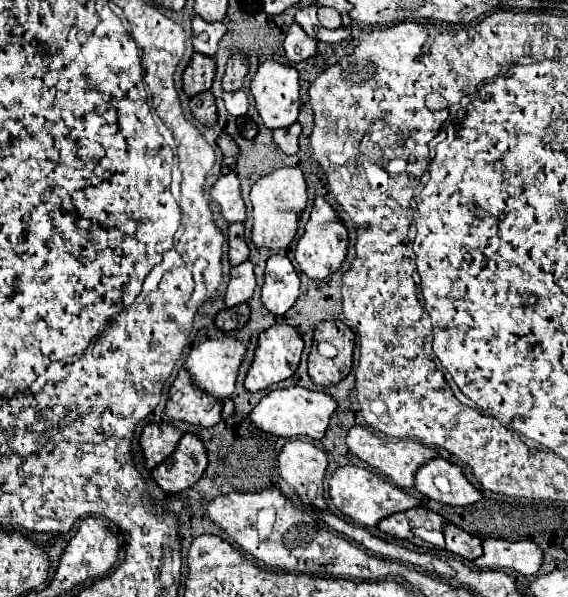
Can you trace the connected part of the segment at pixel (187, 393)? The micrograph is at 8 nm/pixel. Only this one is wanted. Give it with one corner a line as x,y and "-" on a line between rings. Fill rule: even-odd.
179,371
169,389
169,401
163,409
167,419
185,421
197,427
213,427
221,421
221,401
199,391
187,371

